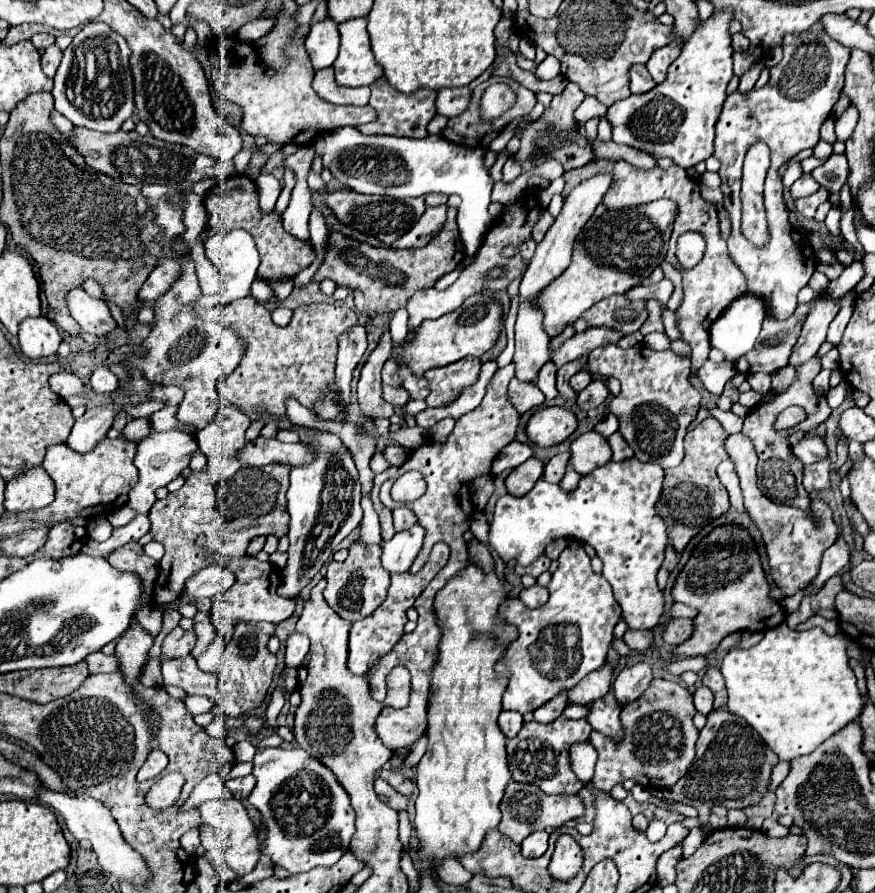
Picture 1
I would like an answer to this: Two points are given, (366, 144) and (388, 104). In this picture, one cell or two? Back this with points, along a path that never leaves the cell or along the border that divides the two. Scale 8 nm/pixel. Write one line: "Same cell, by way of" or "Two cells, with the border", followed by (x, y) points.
Two cells, with the border (355, 126), (356, 129), (359, 129), (359, 131), (362, 131), (364, 134), (396, 135), (416, 138), (423, 138), (428, 134)

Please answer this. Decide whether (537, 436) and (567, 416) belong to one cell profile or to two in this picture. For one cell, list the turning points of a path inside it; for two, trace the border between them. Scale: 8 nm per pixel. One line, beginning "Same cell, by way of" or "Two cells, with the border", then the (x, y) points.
Same cell, by way of (548, 416)

